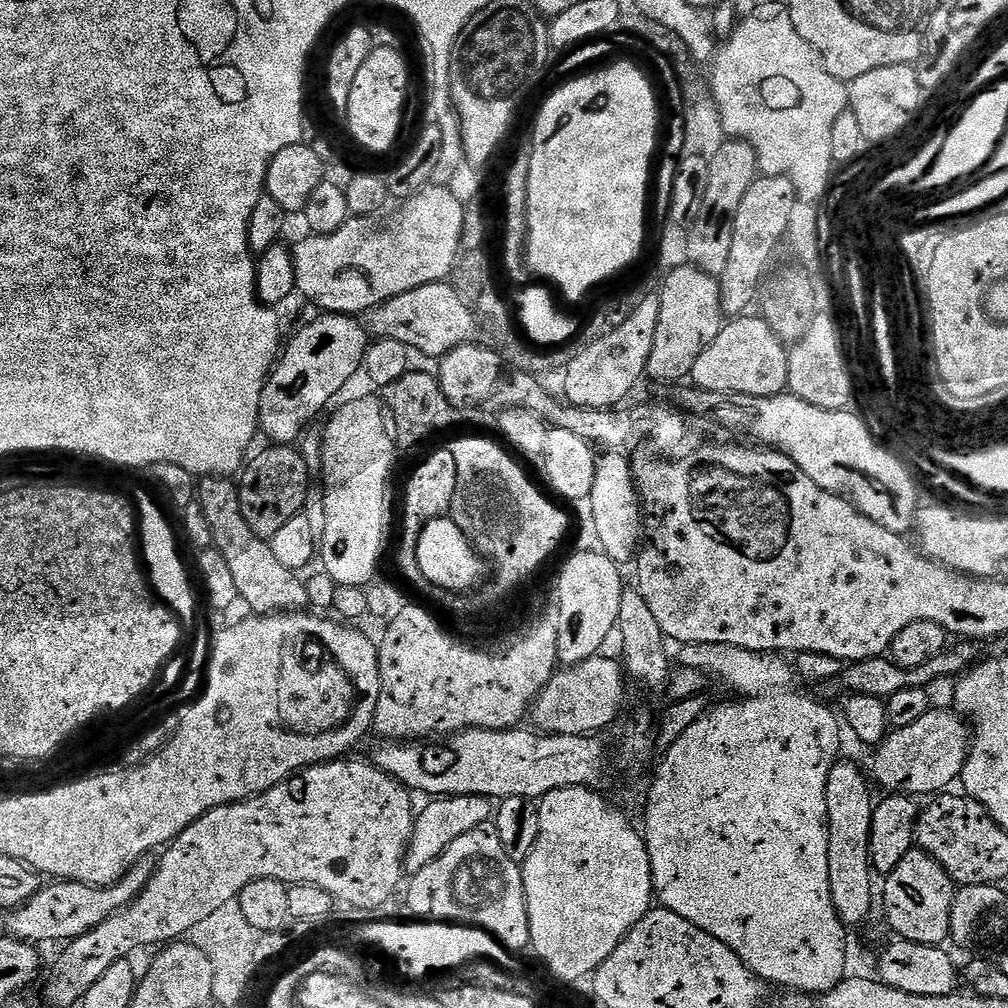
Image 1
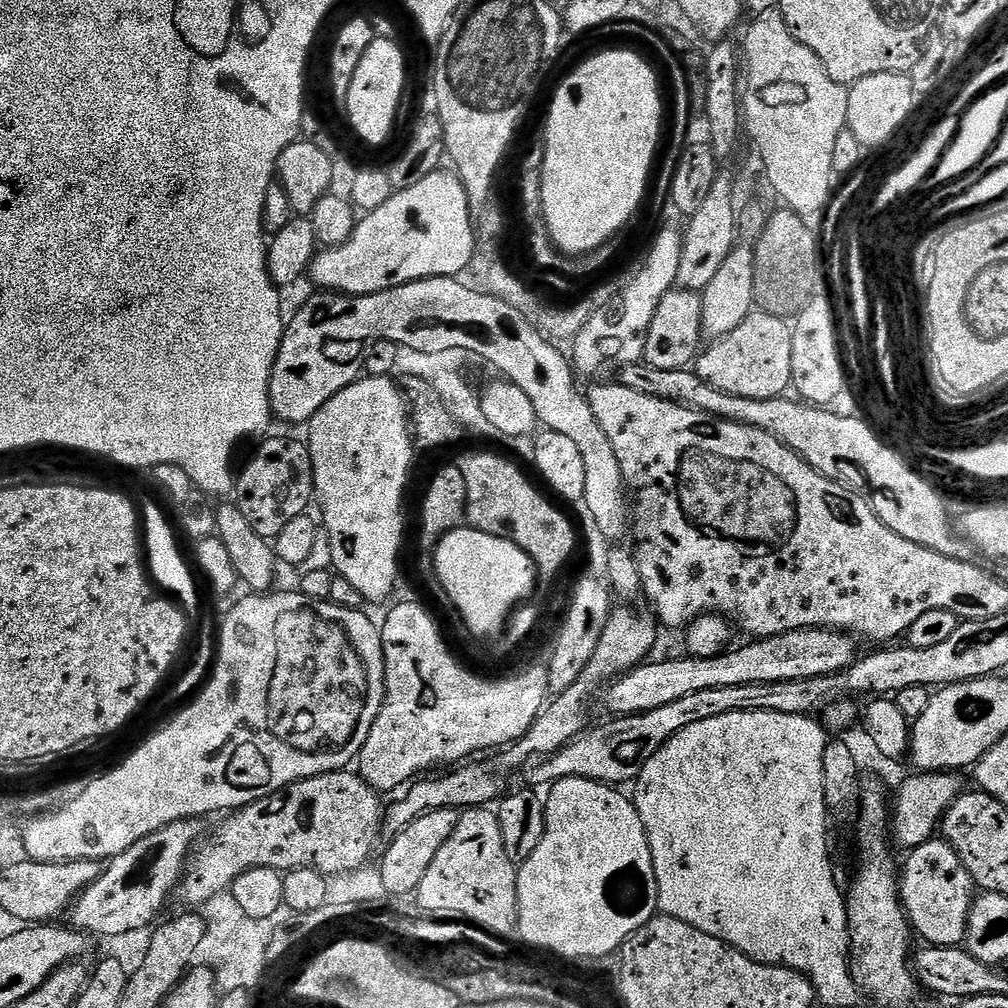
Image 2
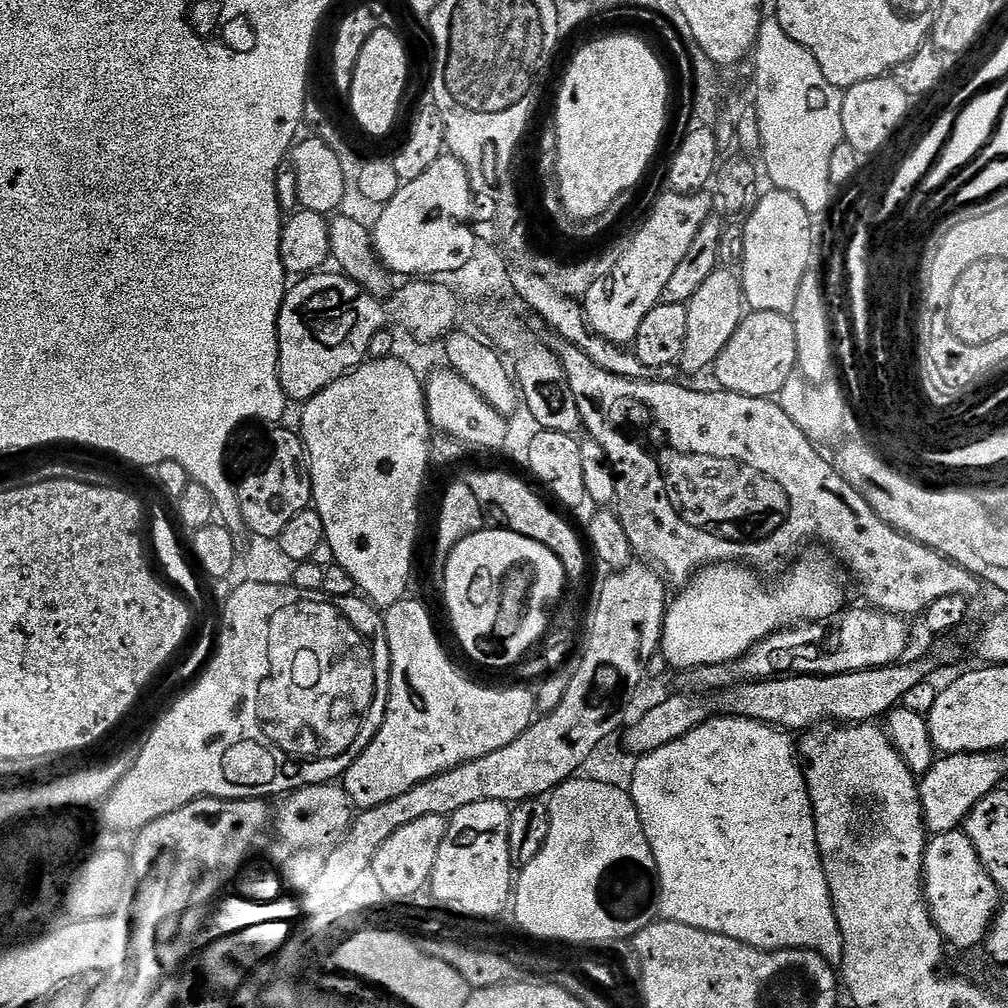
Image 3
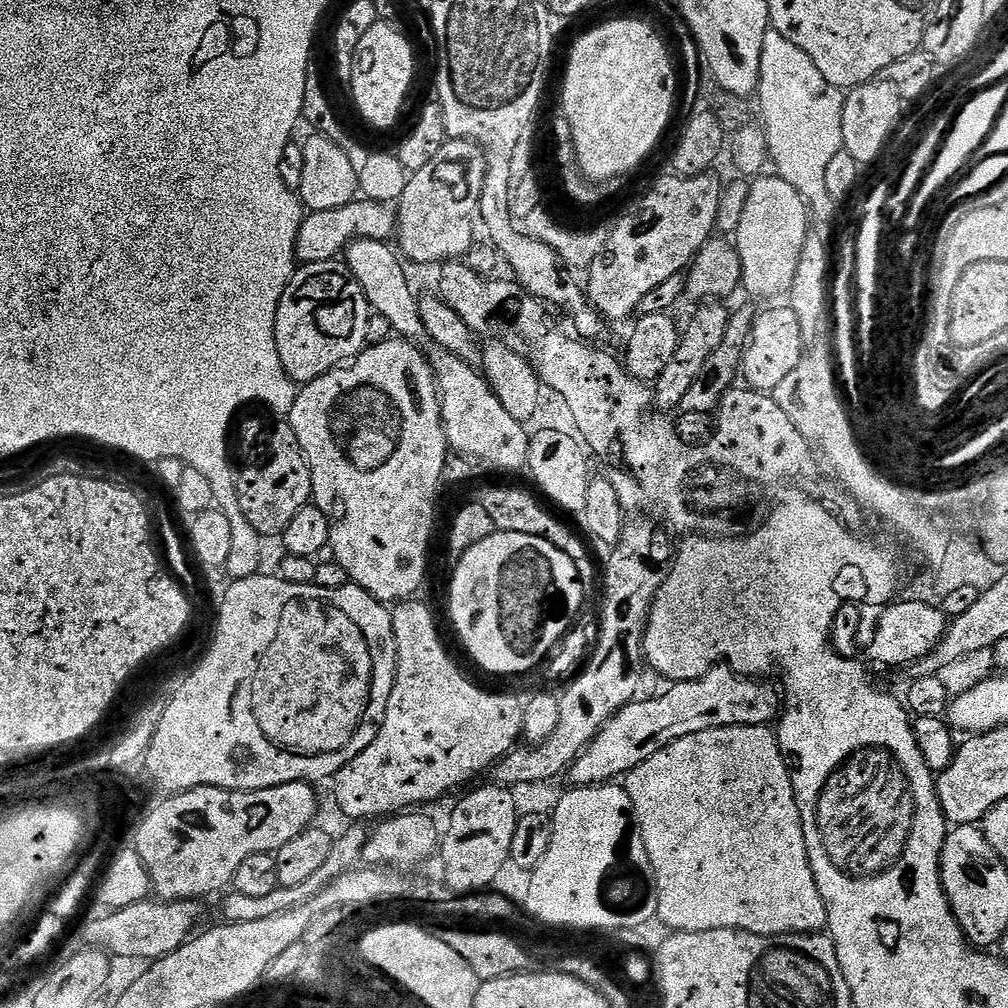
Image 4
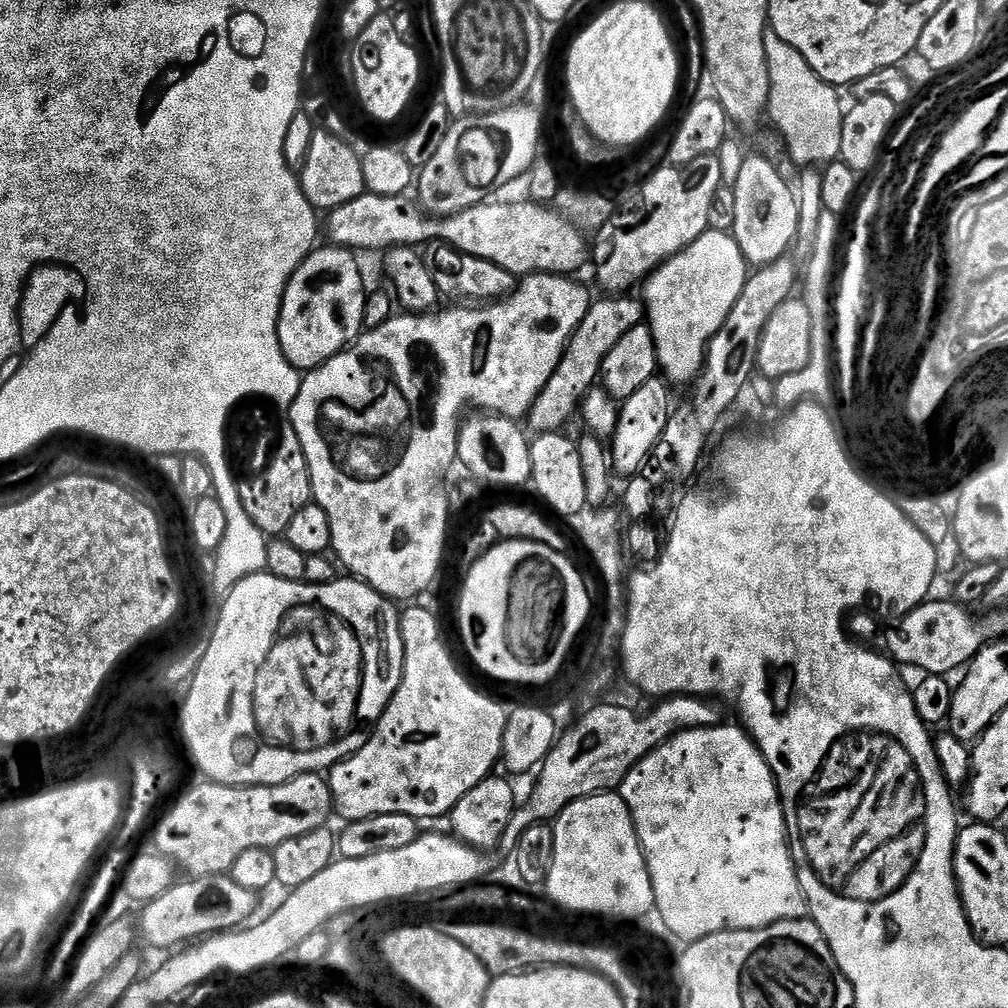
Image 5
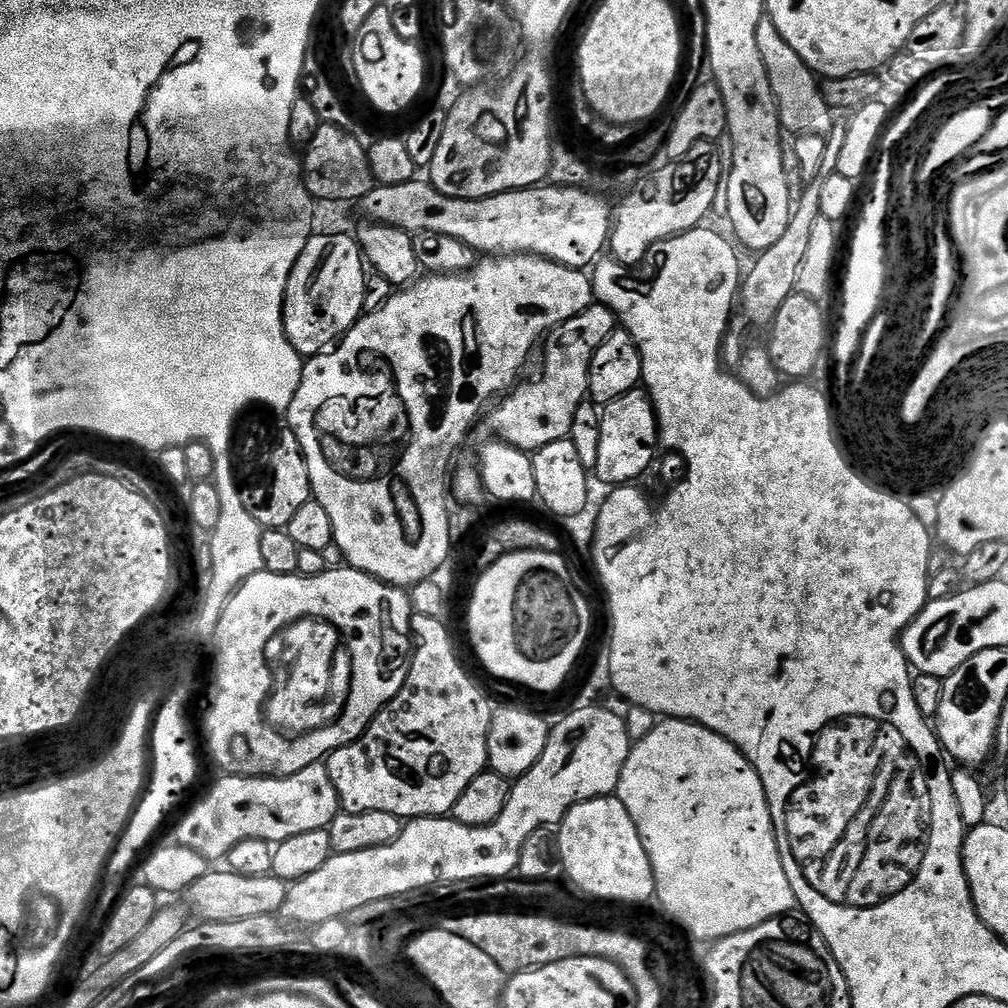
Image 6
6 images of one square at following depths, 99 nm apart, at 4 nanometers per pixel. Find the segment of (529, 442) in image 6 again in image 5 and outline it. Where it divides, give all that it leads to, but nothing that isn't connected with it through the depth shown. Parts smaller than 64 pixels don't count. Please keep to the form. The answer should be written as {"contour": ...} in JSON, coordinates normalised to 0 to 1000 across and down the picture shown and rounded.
{"contour":[[[615,292],[610,296],[599,296],[603,298],[591,296],[583,303],[581,315],[577,315],[577,319],[571,324],[571,330],[564,337],[556,362],[550,367],[546,379],[542,379],[538,391],[522,414],[523,424],[528,424],[529,430],[557,428],[561,424],[559,421],[570,409],[572,412],[573,406],[579,400],[579,394],[592,384],[595,364],[601,351],[605,351],[605,347],[613,343],[617,331],[622,331],[640,316],[638,301],[634,297],[626,298],[625,295],[623,292]]]}

